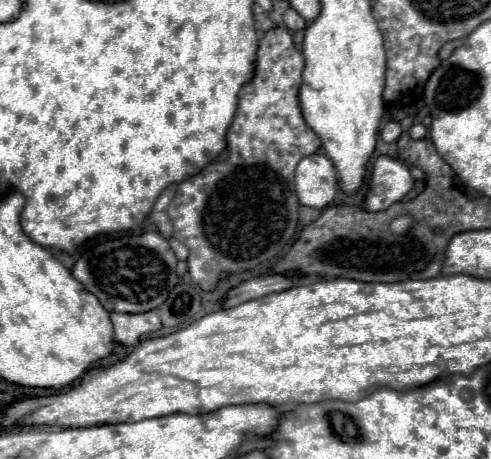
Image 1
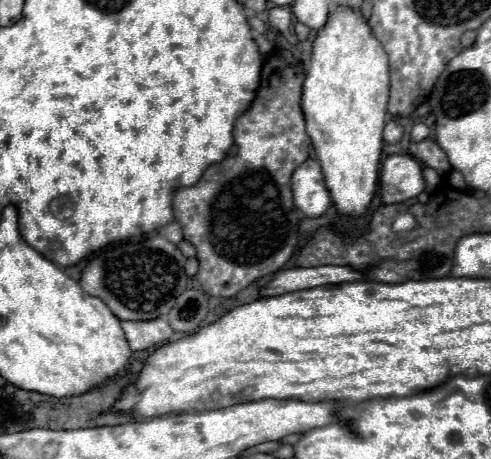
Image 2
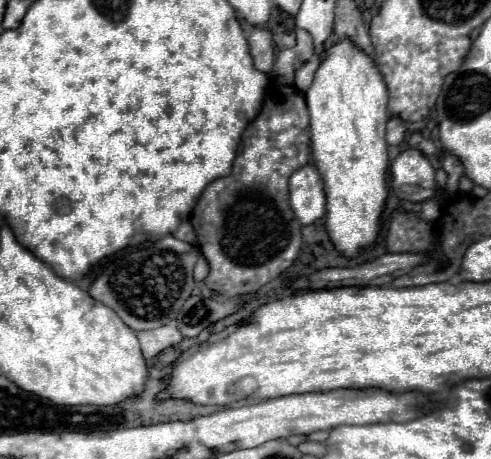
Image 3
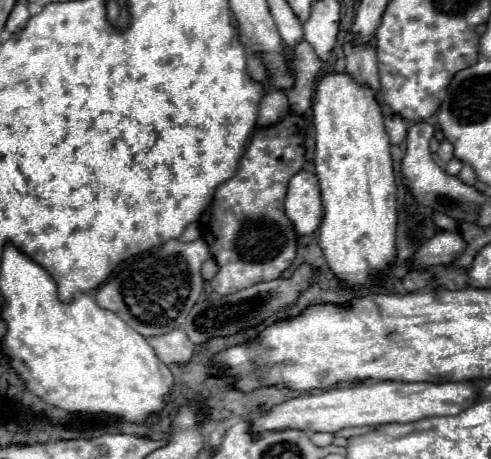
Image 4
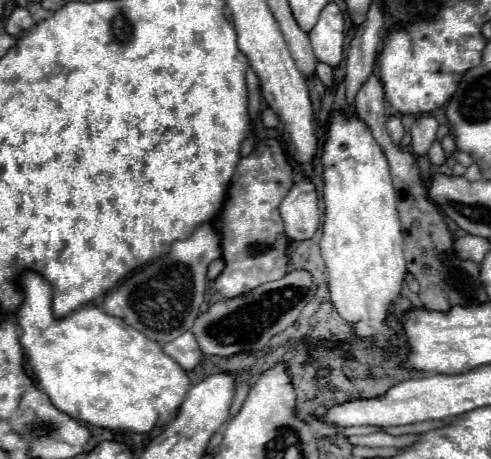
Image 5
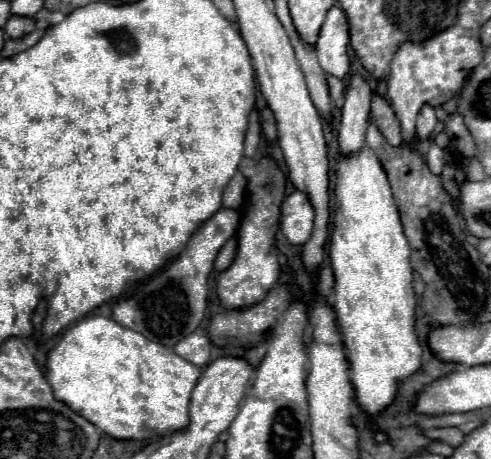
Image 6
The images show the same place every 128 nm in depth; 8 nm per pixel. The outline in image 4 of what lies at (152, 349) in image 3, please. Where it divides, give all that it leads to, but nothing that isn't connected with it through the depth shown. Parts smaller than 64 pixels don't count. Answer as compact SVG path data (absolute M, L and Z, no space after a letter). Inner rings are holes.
M184 330L168 332L164 336L152 336L152 338L148 338L148 342L154 348L156 356L164 364L188 362L190 356L192 356L192 350L194 350L194 344L188 340Z

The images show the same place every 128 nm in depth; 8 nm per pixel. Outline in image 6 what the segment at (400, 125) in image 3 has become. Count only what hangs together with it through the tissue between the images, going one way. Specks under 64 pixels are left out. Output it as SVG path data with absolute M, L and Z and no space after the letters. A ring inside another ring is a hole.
M378 94L372 96L372 118L380 132L386 136L386 140L392 146L400 146L402 134L400 134L400 122L392 110L392 106Z

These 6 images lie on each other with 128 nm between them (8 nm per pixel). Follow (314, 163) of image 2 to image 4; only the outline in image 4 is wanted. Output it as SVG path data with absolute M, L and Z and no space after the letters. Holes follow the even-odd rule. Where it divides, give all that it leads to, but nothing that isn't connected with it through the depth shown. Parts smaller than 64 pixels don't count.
M300 170L292 176L286 196L286 216L292 220L298 236L312 234L320 226L322 202L316 174Z

